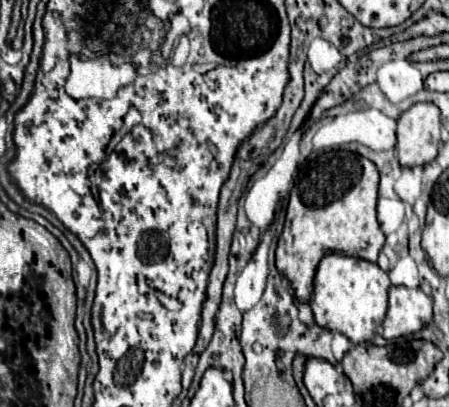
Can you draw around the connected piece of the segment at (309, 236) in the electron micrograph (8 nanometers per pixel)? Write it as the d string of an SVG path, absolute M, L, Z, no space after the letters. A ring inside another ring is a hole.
M328 151L312 157L304 167L300 167L298 179L288 197L288 211L284 231L276 247L276 267L290 281L296 301L310 303L312 281L320 259L326 253L340 251L350 257L360 257L376 263L378 253L384 245L384 233L376 221L376 199L378 199L378 171L372 161L350 151Z

